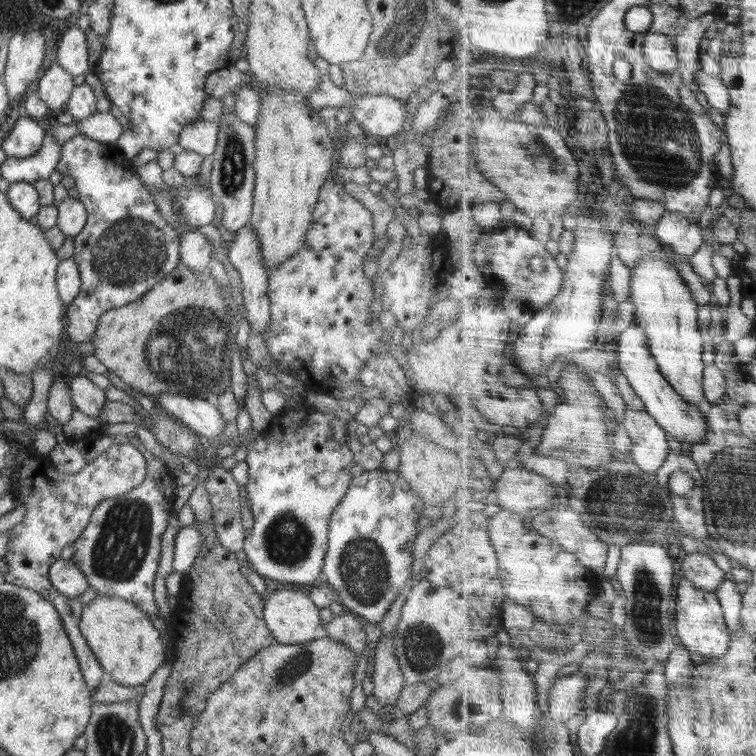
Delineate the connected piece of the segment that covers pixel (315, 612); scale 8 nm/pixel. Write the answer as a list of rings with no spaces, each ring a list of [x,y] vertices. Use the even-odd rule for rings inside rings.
[[[281,589],[270,594],[263,619],[278,643],[304,644],[321,634],[320,609],[300,591]]]

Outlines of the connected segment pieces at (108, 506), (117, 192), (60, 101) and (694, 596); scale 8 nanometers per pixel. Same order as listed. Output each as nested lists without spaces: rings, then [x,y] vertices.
[[[140,444],[138,451],[146,461],[146,477],[142,485],[122,496],[108,498],[96,506],[88,526],[73,543],[73,562],[86,576],[90,588],[99,596],[124,598],[140,608],[150,619],[158,617],[154,599],[154,580],[161,556],[162,535],[174,498],[175,484],[169,469],[160,459]]]
[[[82,135],[74,136],[62,145],[56,172],[70,176],[78,189],[78,200],[85,207],[88,220],[74,238],[72,258],[80,269],[82,288],[78,296],[65,306],[66,334],[73,342],[91,341],[98,326],[98,318],[129,302],[134,302],[181,266],[180,232],[176,231],[160,214],[150,191],[138,178],[131,159],[119,155],[116,144],[100,143]]]
[[[57,63],[52,64],[50,69],[44,73],[38,82],[38,95],[54,116],[64,111],[72,94],[75,86],[72,81],[73,75],[66,72]]]
[[[683,576],[679,583],[678,596],[675,617],[682,644],[703,656],[705,660],[726,655],[730,650],[733,635],[727,624],[725,608],[718,594],[698,588],[692,580]]]

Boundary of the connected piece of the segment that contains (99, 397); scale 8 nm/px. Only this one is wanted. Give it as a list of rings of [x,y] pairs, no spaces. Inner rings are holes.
[[[83,372],[68,378],[69,393],[73,407],[88,417],[97,419],[97,415],[107,402],[104,389],[92,383]]]

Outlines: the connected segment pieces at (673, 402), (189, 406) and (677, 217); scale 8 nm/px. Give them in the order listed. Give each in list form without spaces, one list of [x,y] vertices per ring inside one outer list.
[[[638,320],[634,322],[634,326],[630,326],[622,334],[619,344],[619,368],[645,403],[646,411],[680,443],[686,442],[693,445],[694,448],[699,443],[708,440],[710,437],[710,418],[707,409],[705,407],[701,409],[693,402],[689,402],[663,375],[652,350],[650,350],[650,340],[648,340],[644,328],[638,324]]]
[[[159,393],[153,399],[173,418],[190,426],[198,435],[204,436],[206,442],[219,438],[226,428],[227,422],[220,410],[205,398]]]
[[[667,211],[653,235],[683,260],[690,260],[706,242],[702,226],[680,212]]]

